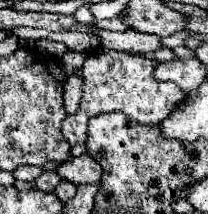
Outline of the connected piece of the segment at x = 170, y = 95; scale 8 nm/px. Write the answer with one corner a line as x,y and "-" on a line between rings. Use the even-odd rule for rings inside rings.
102,46
96,52
90,52
82,66
84,96
80,100
80,108
76,114
68,116
62,122
62,132
70,142
70,146
86,144
88,120
102,112
120,110
124,114
130,114
130,118
138,124
160,124
170,114
172,106
178,100
182,100
186,94
174,82
158,82
154,78
156,66
158,62
152,58
144,58
128,52
116,52
116,50
106,52

